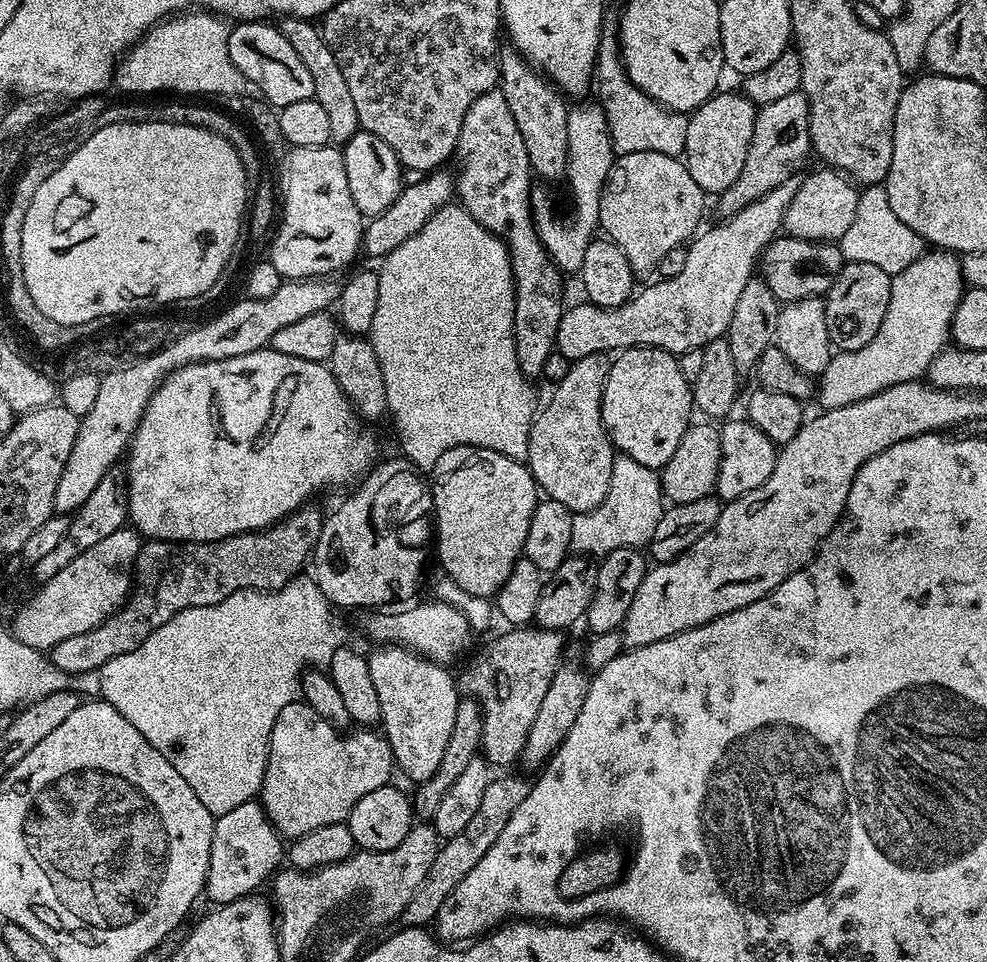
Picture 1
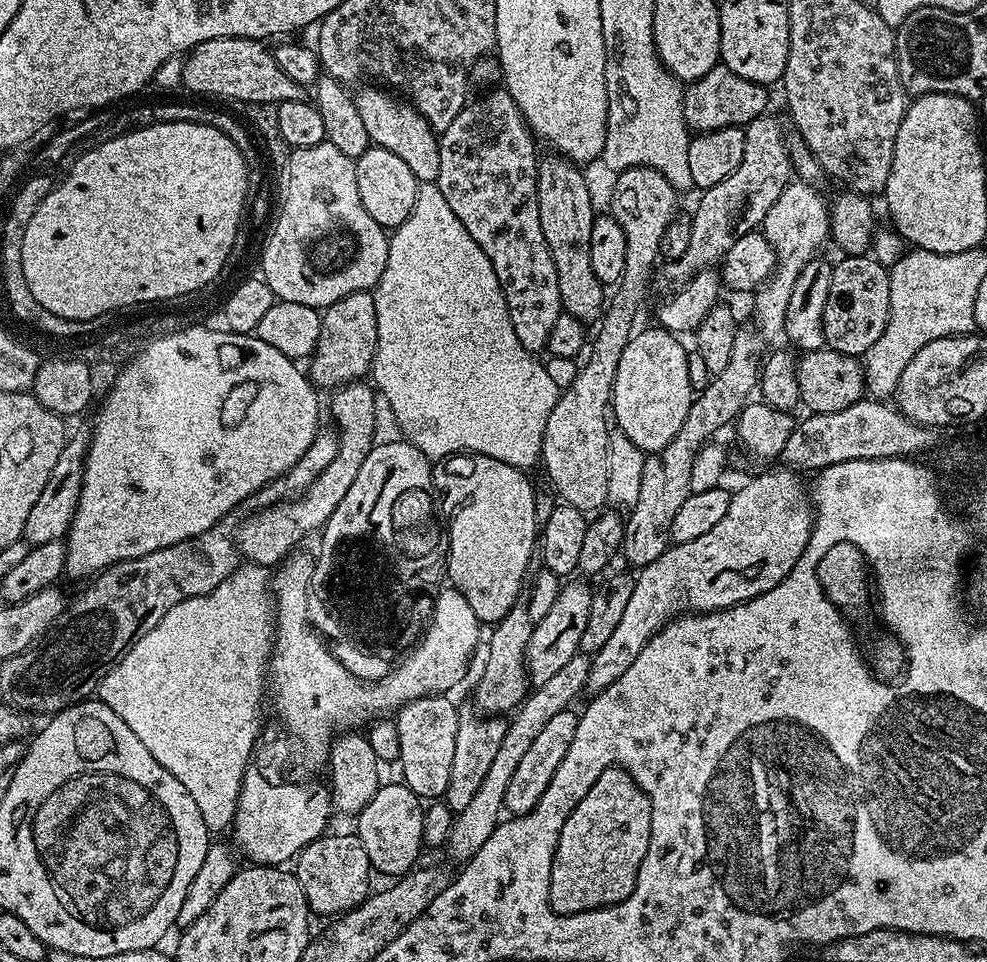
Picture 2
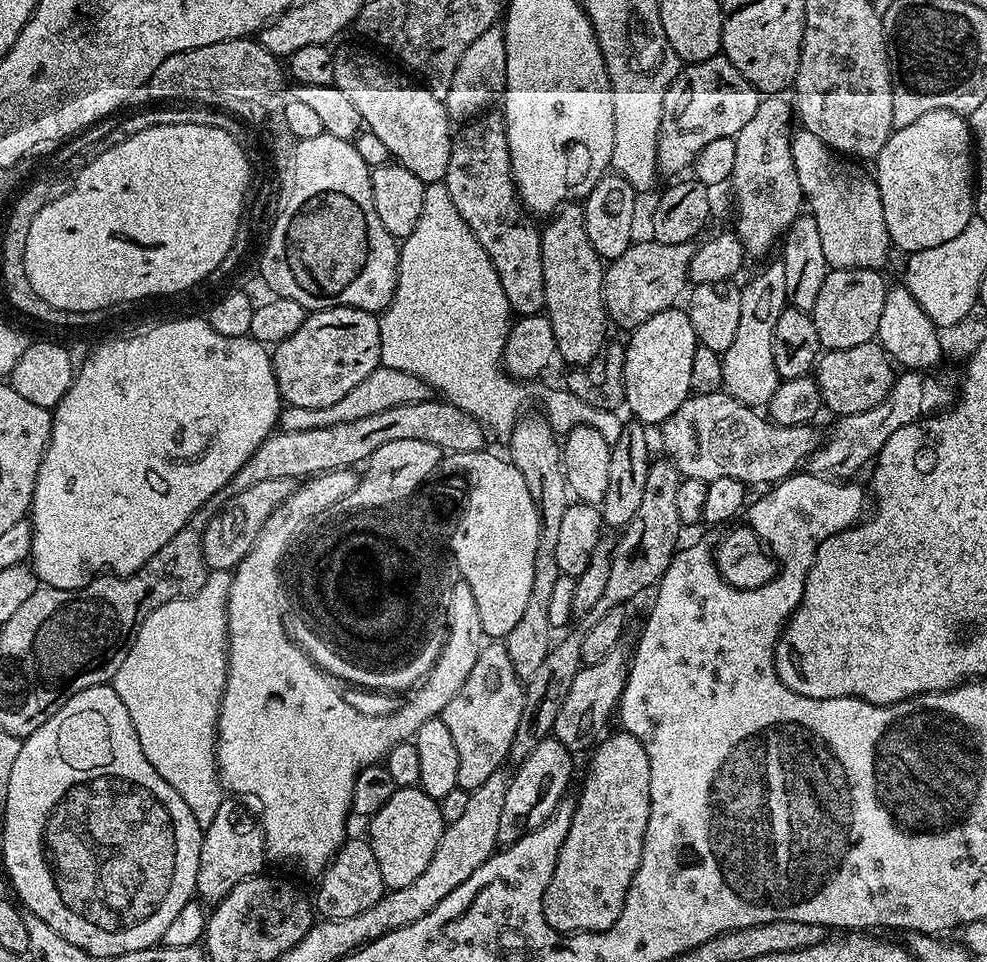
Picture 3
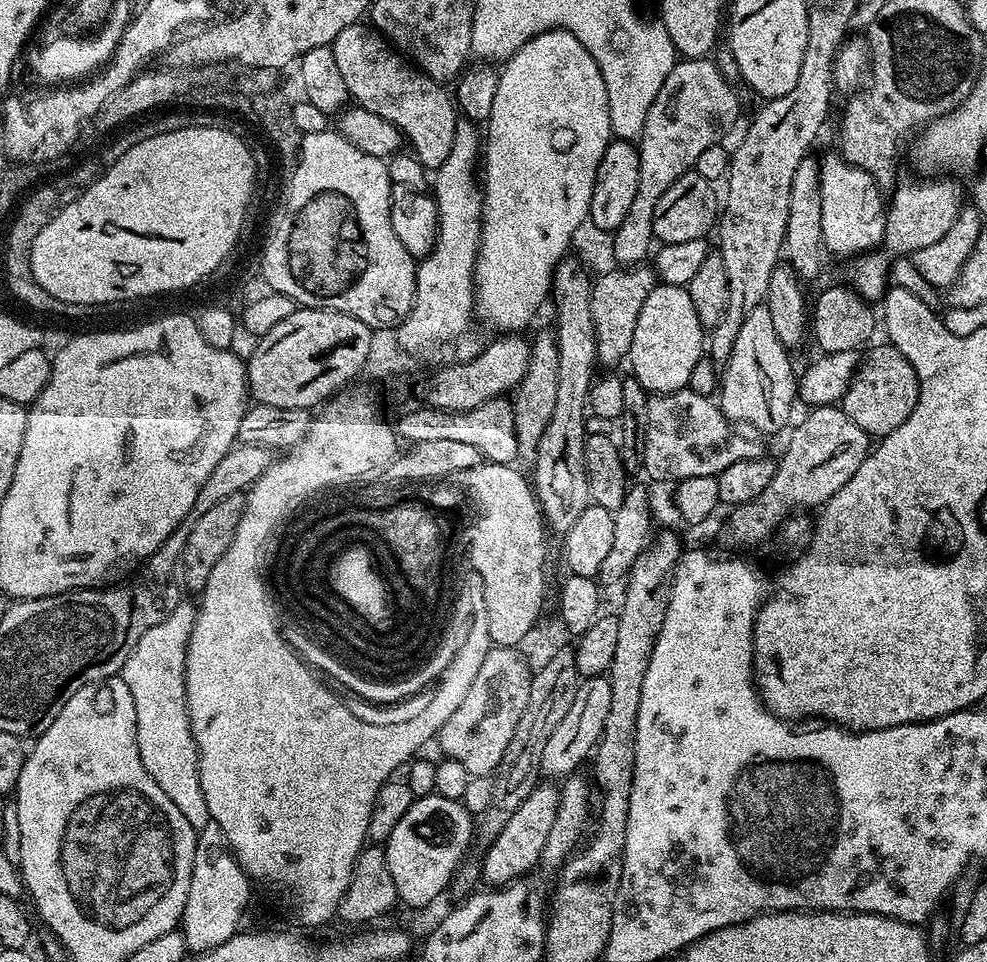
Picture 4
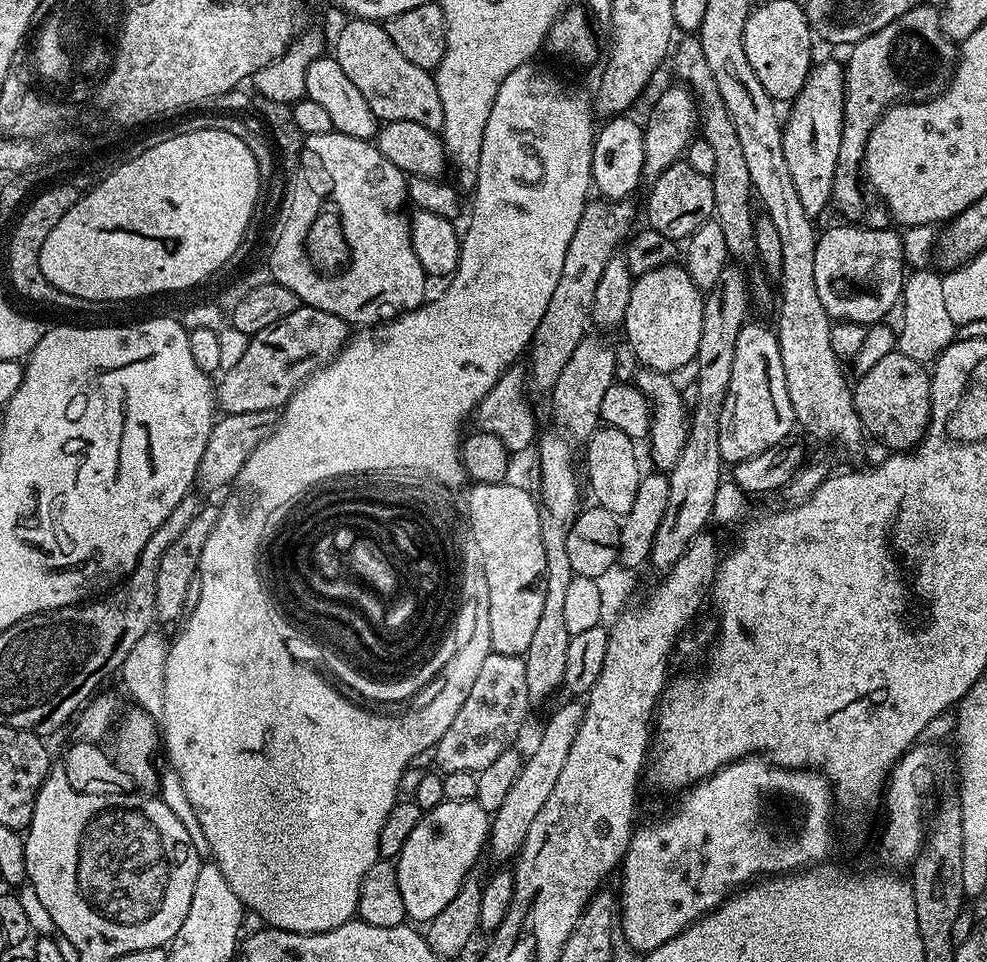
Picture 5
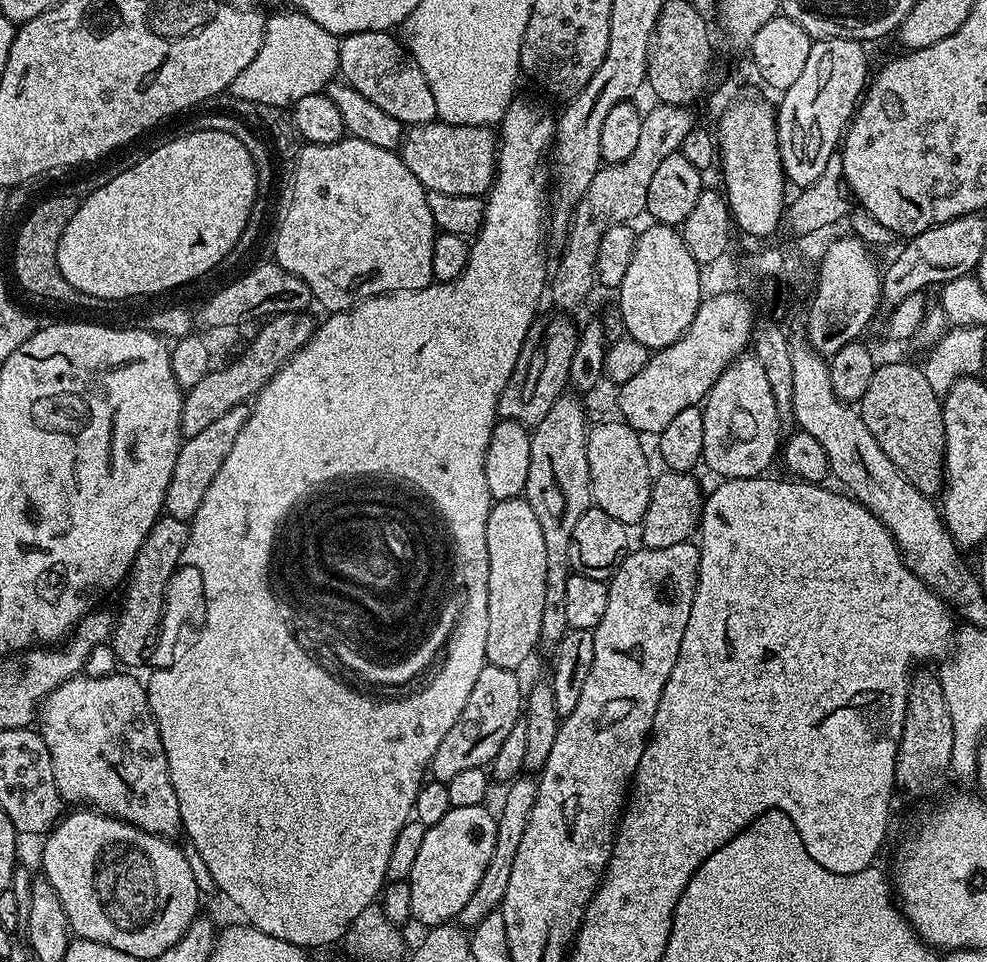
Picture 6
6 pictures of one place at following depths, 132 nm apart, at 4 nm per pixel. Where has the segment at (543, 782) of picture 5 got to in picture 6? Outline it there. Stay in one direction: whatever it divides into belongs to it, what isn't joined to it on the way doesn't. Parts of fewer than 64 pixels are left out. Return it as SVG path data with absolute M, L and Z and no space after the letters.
M517 778L503 789L504 801L500 804L500 812L496 816L496 841L494 854L490 854L490 866L486 866L486 874L482 874L482 882L478 882L474 894L470 894L470 902L460 911L458 923L461 928L471 930L485 921L490 914L500 910L506 898L506 886L510 882L510 869L514 866L514 857L518 855L518 846L522 843L522 834L526 834L526 822L530 818L530 810L534 810L536 797L536 780Z

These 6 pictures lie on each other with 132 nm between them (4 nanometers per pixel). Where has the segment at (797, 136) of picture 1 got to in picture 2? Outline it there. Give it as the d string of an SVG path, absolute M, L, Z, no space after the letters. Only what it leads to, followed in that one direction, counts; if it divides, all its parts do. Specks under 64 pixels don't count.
M765 114L743 125L743 129L746 150L742 154L742 162L738 162L738 170L734 170L730 178L722 178L718 186L710 186L699 193L700 209L691 213L690 247L682 258L669 260L663 265L664 276L672 286L683 286L699 272L719 265L726 250L730 250L730 246L734 246L742 234L755 232L763 225L766 210L770 210L770 206L778 202L778 194L793 183L786 128L772 114Z

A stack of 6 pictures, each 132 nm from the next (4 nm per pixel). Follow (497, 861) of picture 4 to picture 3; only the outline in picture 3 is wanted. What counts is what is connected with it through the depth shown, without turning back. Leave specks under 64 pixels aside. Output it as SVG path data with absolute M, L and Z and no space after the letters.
M549 738L538 742L526 759L519 763L520 768L508 781L506 803L502 805L502 818L498 821L497 845L507 846L518 842L526 834L538 830L554 814L560 801L565 799L568 783L572 780L573 753L562 742Z

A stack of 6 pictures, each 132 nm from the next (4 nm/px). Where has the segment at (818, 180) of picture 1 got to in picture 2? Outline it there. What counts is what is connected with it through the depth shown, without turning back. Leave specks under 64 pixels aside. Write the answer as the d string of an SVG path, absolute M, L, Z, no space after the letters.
M793 182L778 194L778 202L766 210L766 218L762 231L766 242L776 255L776 265L766 282L756 289L752 300L752 312L756 315L755 327L765 337L783 333L786 306L790 303L790 290L794 290L794 282L798 282L798 274L802 274L802 266L810 262L817 255L816 252L830 240L832 217L830 204L812 182Z

